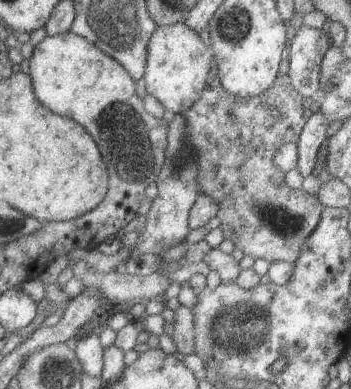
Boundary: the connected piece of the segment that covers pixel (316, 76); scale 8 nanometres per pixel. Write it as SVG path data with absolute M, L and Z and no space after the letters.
M302 25L289 44L289 73L293 86L304 96L320 96L320 64L330 47L324 29Z

